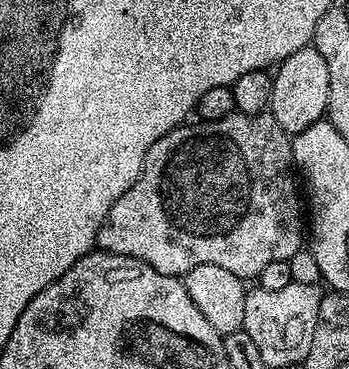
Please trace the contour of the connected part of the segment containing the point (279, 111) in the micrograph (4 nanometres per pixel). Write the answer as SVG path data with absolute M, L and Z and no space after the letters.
M308 46L297 50L297 54L289 54L274 69L271 81L271 107L269 114L280 124L289 134L294 134L313 126L313 122L324 119L327 103L329 102L329 66L325 66L325 58L314 46Z

